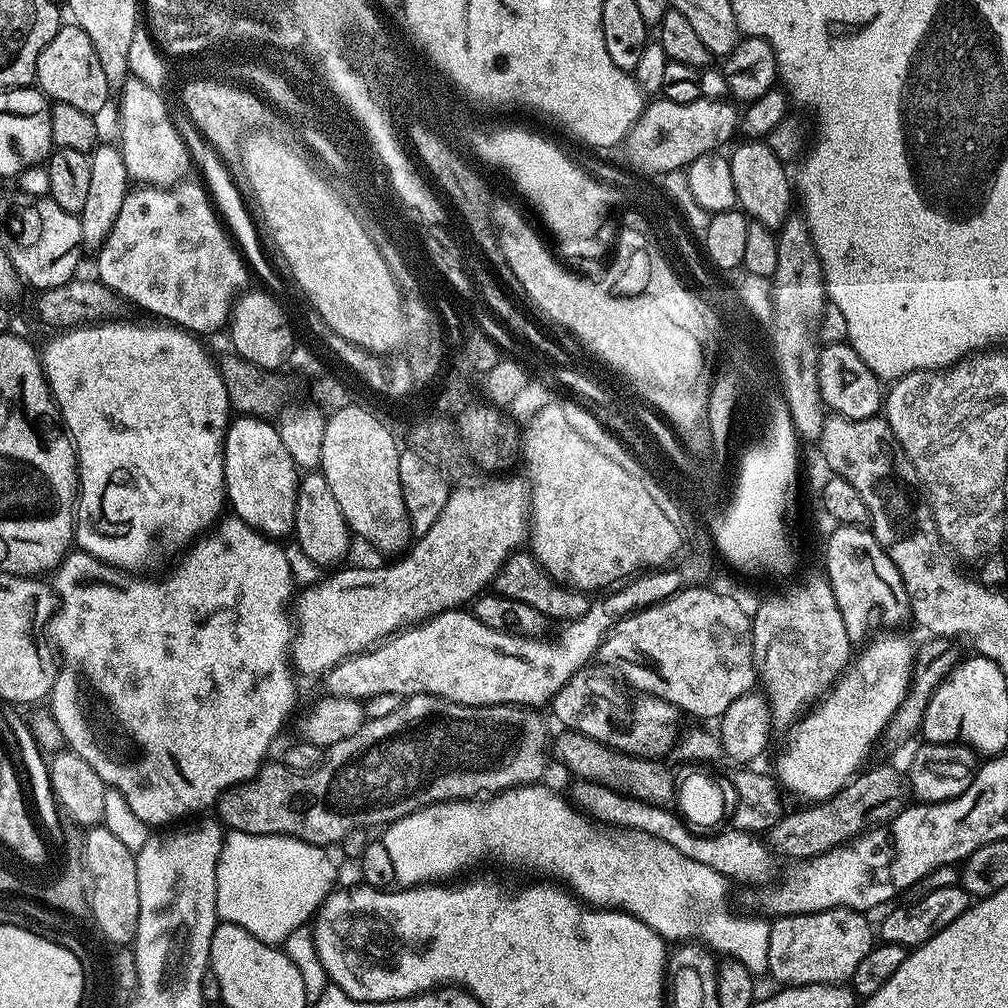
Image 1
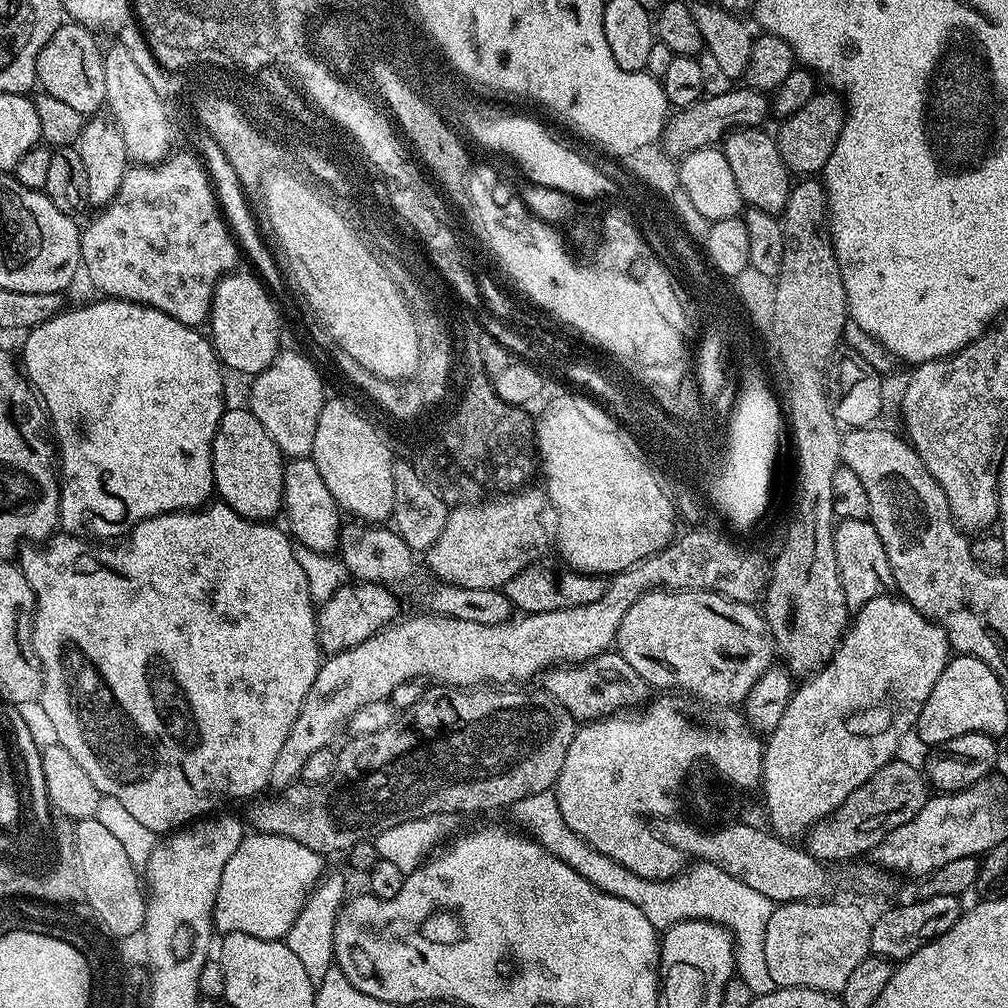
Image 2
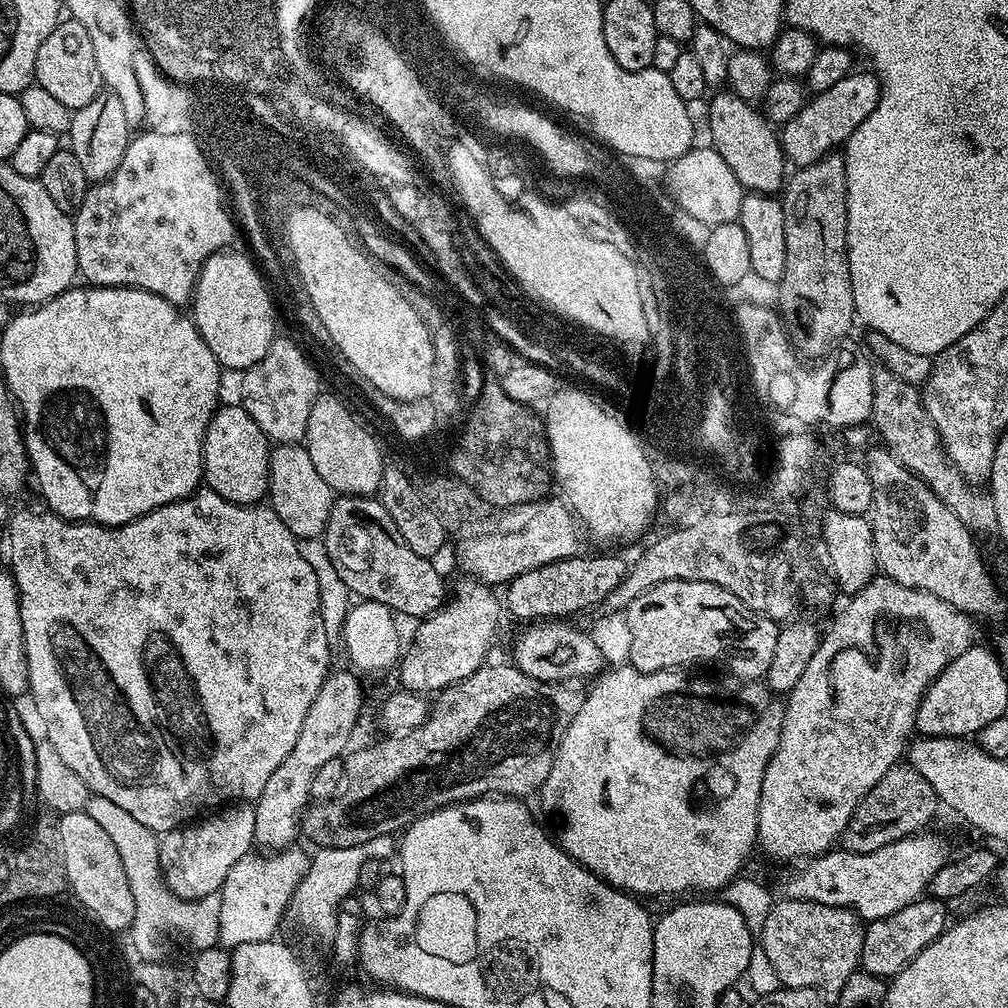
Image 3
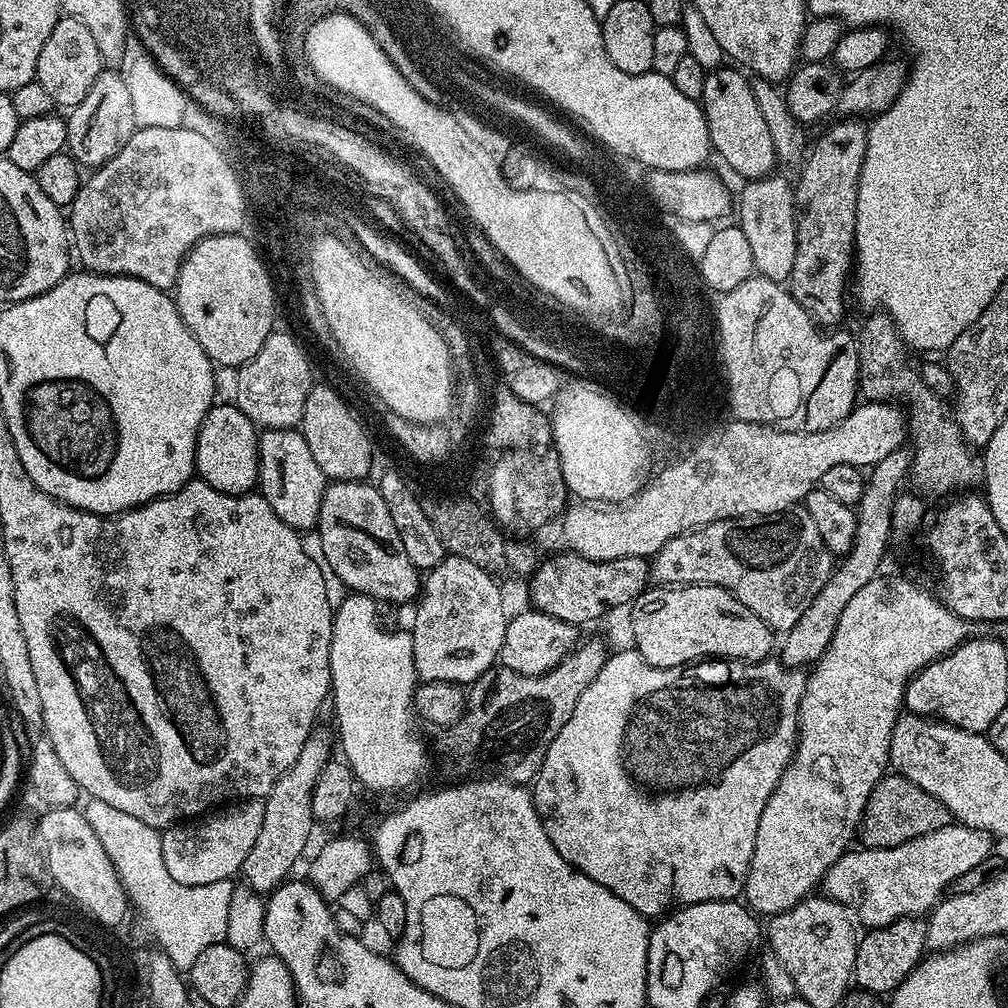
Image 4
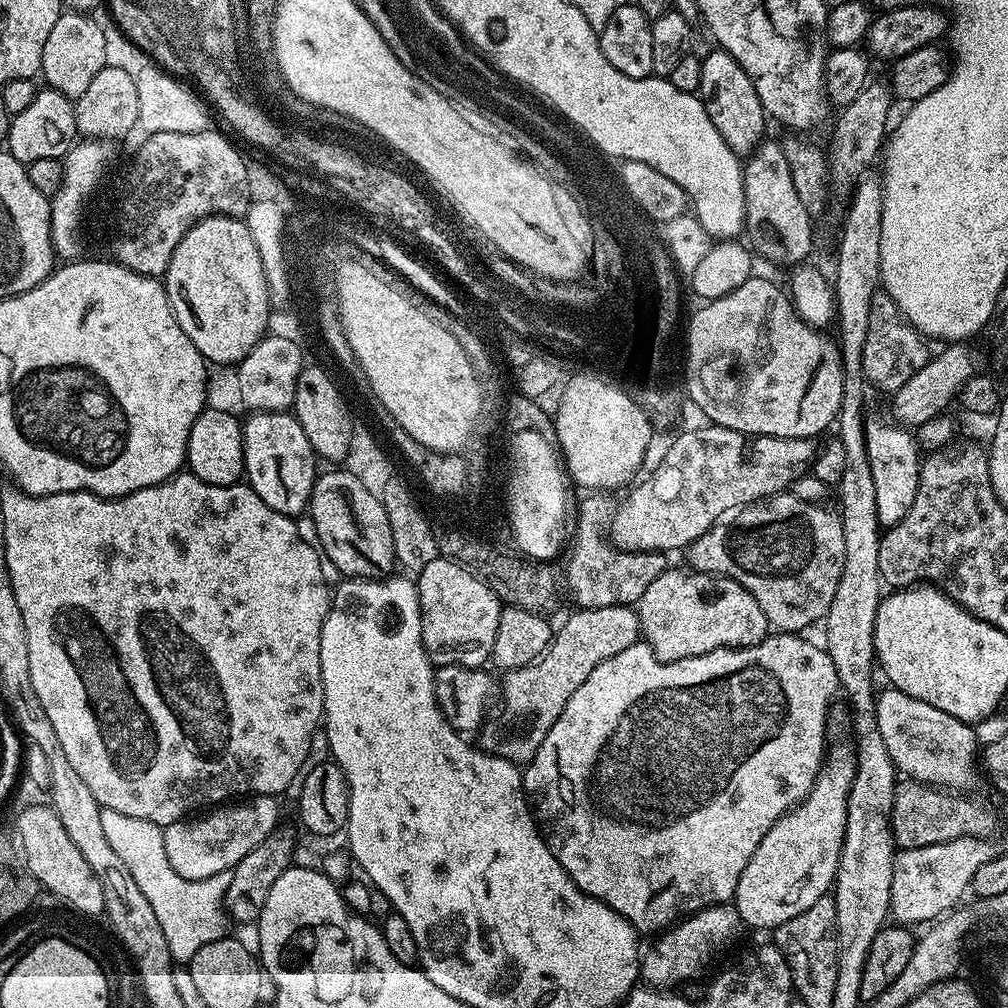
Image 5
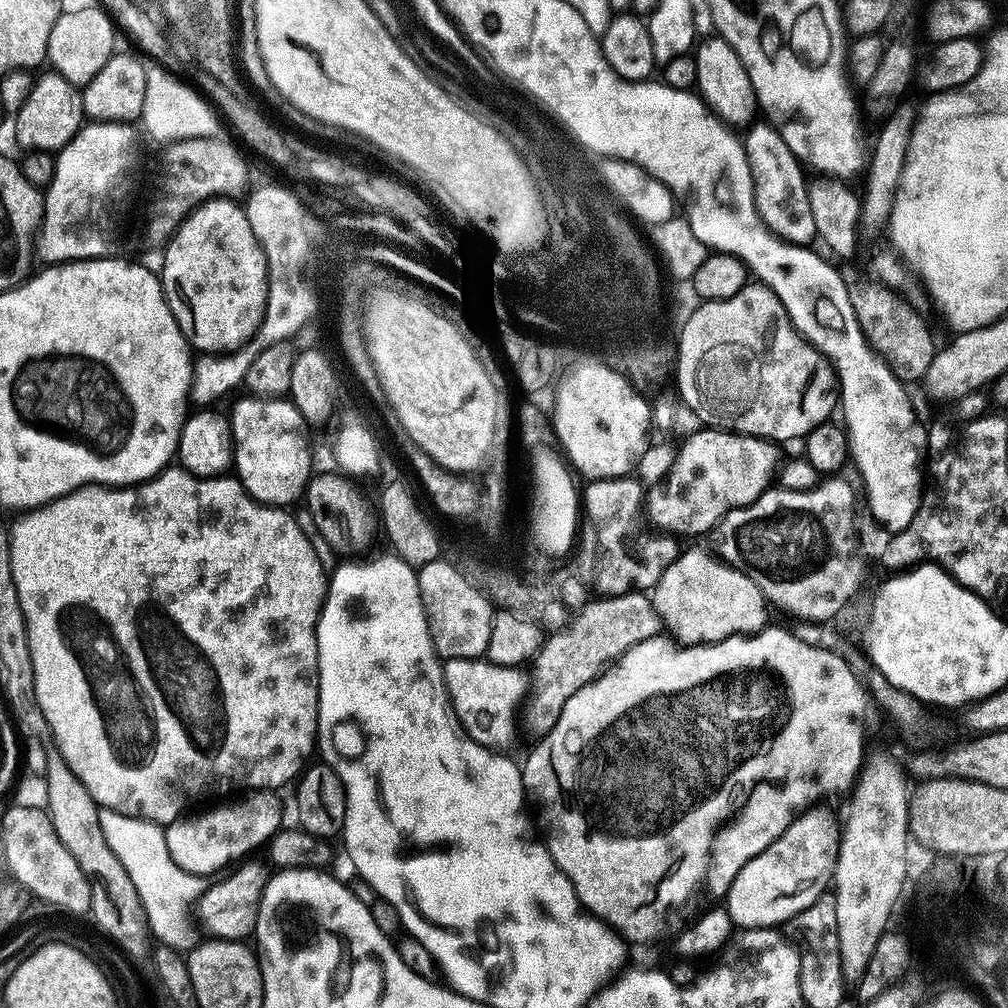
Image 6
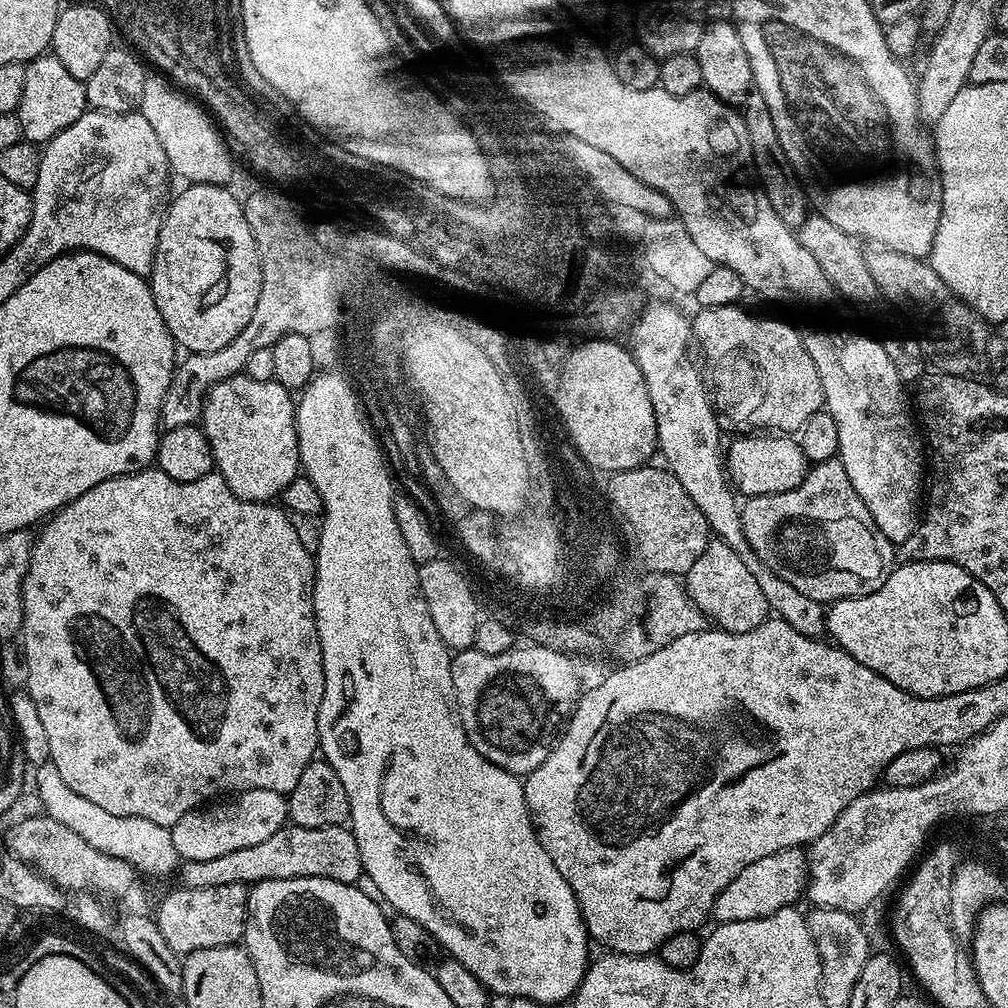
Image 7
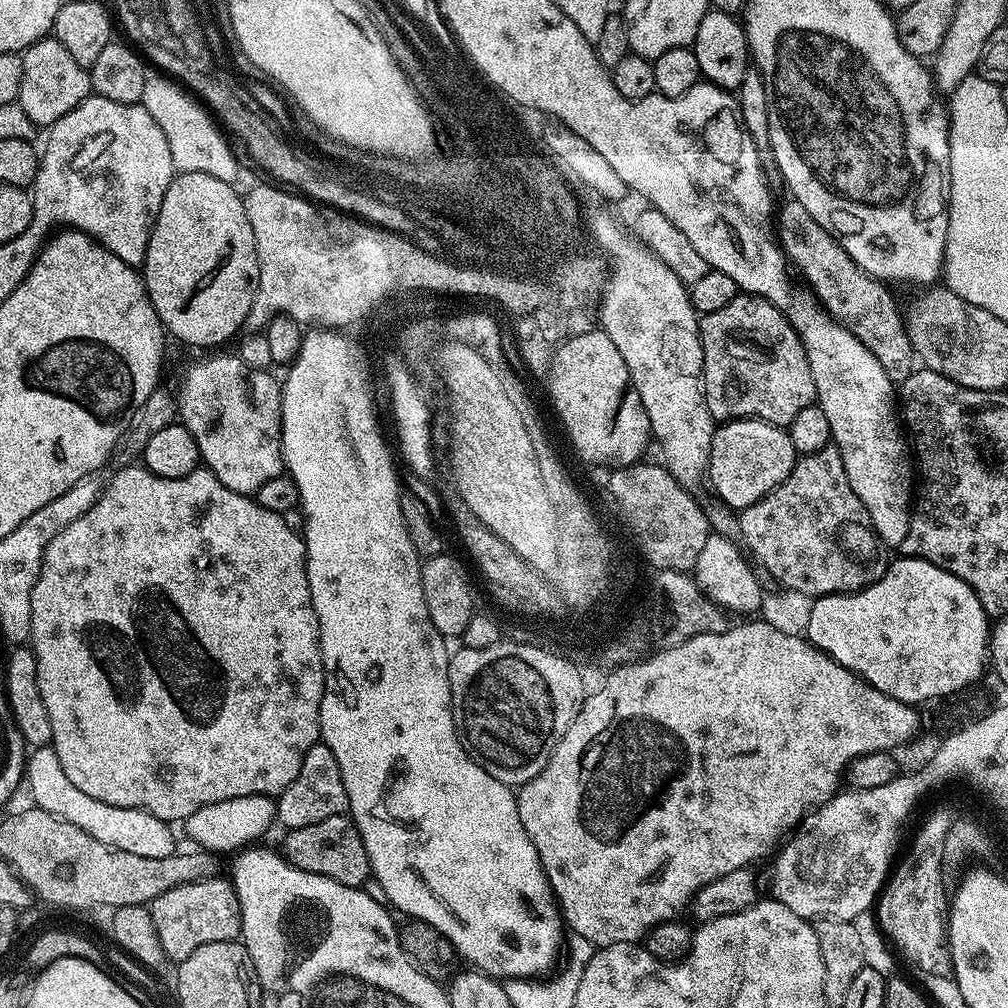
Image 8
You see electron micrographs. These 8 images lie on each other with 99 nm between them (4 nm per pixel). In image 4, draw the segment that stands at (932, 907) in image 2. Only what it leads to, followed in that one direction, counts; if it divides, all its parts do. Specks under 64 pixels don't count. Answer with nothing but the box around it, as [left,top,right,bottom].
[855,918,928,994]

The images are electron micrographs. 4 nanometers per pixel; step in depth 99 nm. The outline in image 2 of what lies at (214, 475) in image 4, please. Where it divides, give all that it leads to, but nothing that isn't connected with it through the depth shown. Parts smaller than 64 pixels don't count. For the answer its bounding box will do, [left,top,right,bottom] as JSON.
[212,407,286,521]

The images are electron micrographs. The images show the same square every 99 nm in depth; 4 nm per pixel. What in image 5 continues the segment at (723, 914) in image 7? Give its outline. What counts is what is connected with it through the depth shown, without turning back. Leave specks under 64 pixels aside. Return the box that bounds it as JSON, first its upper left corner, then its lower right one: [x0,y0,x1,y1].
[734,755,856,930]

